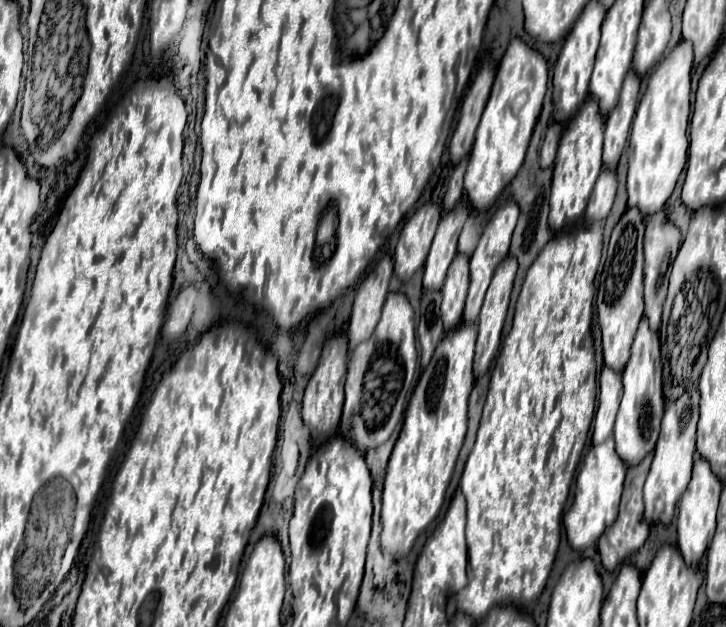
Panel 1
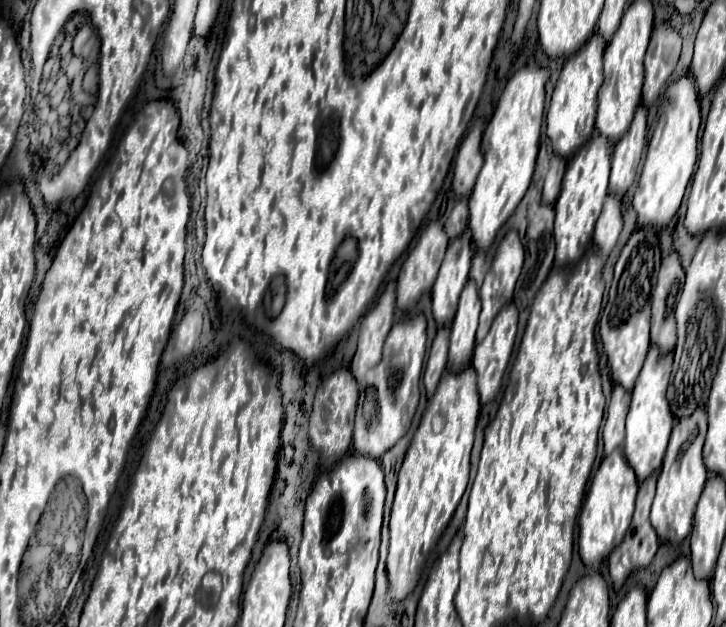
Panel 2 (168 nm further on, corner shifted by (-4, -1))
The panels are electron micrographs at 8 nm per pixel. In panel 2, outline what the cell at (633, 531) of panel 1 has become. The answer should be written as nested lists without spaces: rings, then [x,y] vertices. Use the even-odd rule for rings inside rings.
[[[654,471],[648,479],[644,479],[638,487],[638,495],[636,495],[636,511],[634,511],[634,517],[632,517],[632,523],[630,523],[630,529],[626,533],[626,537],[622,539],[622,543],[610,553],[608,557],[608,567],[610,567],[610,577],[612,577],[612,583],[616,589],[620,589],[626,581],[626,577],[634,571],[634,569],[642,569],[646,565],[650,565],[650,561],[654,559],[654,553],[660,545],[658,541],[658,535],[656,531],[652,529],[652,525],[648,523],[648,511],[650,511],[650,505],[652,505],[652,499],[654,499],[654,491],[656,491],[656,479],[658,479],[658,471]]]

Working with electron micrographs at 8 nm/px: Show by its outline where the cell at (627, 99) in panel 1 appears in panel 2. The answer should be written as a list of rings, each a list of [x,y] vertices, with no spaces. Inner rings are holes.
[[[640,103],[630,123],[630,129],[612,147],[610,191],[616,193],[618,197],[622,197],[628,191],[628,187],[634,183],[644,141],[646,141],[646,107],[644,103]]]

